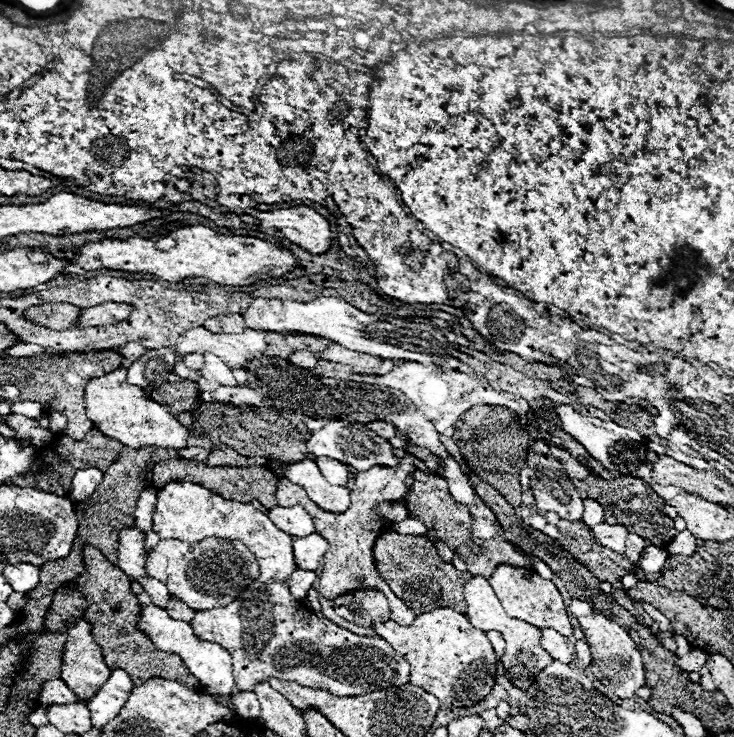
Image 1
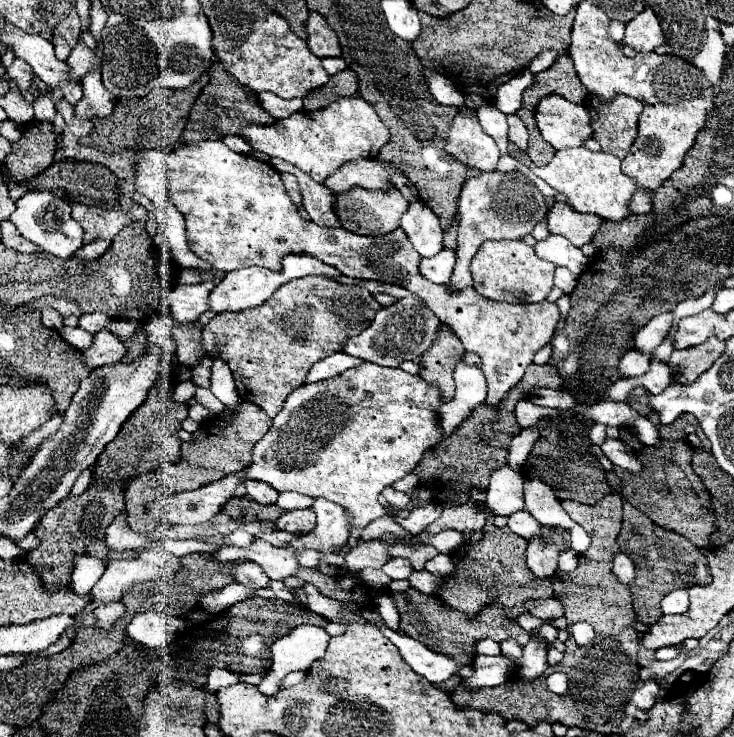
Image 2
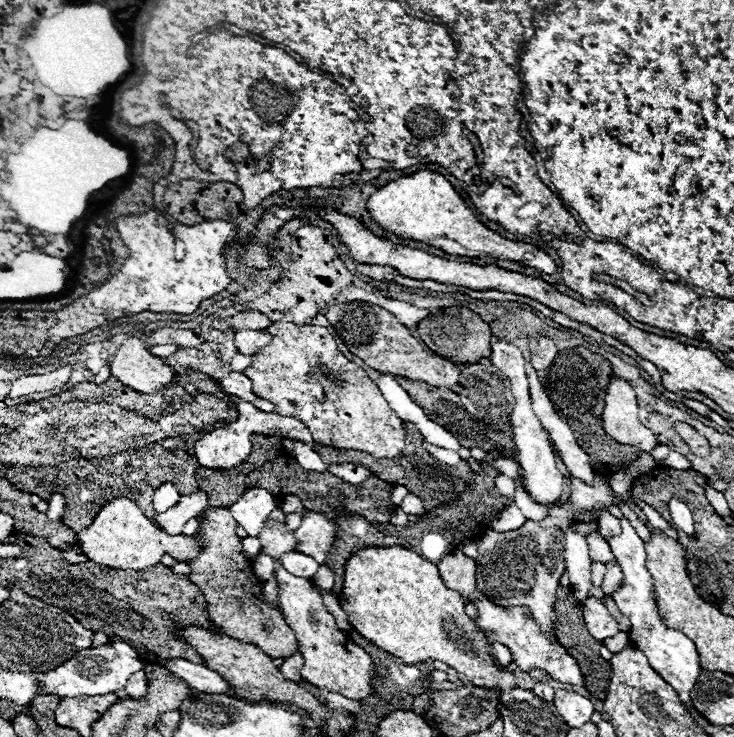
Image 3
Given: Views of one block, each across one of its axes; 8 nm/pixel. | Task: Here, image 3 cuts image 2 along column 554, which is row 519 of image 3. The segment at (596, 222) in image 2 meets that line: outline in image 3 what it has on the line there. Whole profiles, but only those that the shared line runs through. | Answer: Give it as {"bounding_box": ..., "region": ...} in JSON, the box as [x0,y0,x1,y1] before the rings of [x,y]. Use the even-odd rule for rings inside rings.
{"bounding_box":[188,508,300,658],"region":[[[208,508],[202,516],[198,534],[202,550],[196,558],[190,558],[188,580],[200,588],[206,598],[210,620],[228,636],[240,638],[240,642],[252,642],[260,646],[270,658],[288,658],[288,654],[300,652],[298,640],[278,606],[272,606],[262,594],[264,582],[256,578],[252,560],[244,556],[242,540],[236,536],[236,520],[228,508]]]}

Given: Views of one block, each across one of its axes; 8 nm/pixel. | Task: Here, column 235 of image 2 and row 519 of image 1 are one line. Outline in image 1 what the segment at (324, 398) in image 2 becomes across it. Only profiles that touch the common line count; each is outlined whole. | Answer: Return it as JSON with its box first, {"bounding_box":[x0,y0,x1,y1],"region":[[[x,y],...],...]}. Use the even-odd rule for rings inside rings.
{"bounding_box":[472,518,502,538],"region":[[[474,518],[472,522],[472,534],[476,534],[476,538],[494,538],[502,532],[502,526],[498,524],[498,520],[488,520],[488,518]]]}

